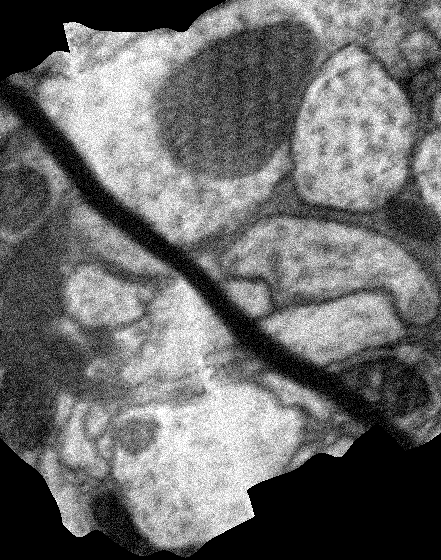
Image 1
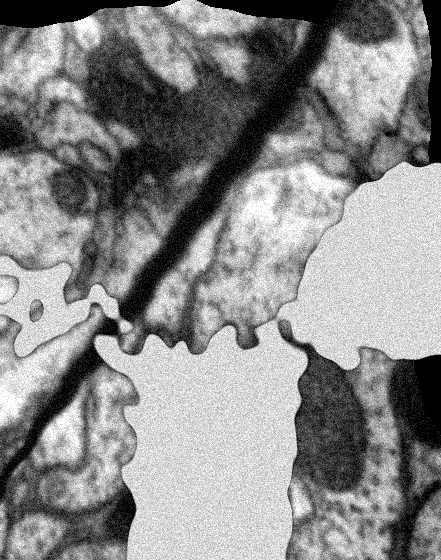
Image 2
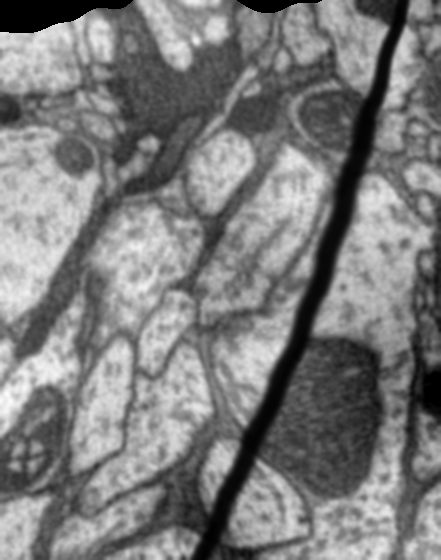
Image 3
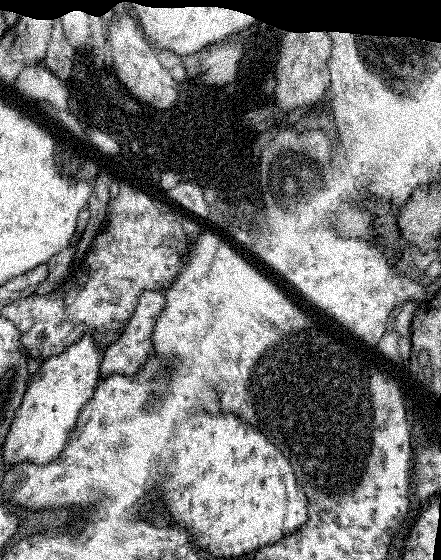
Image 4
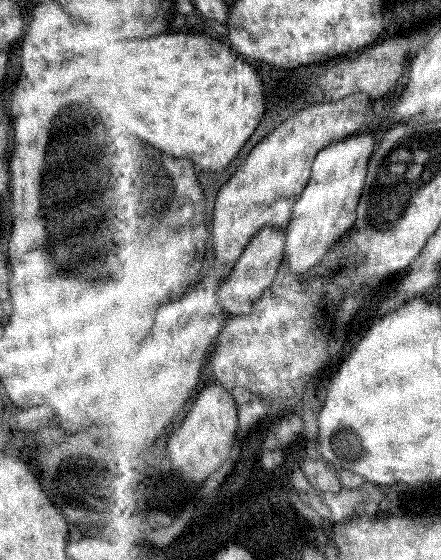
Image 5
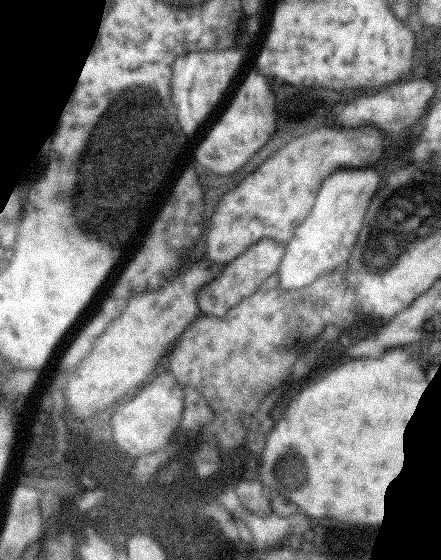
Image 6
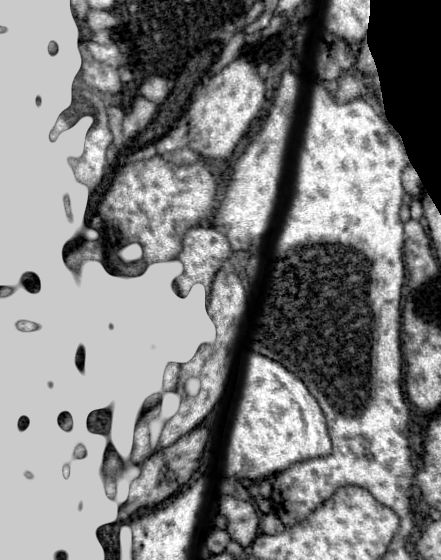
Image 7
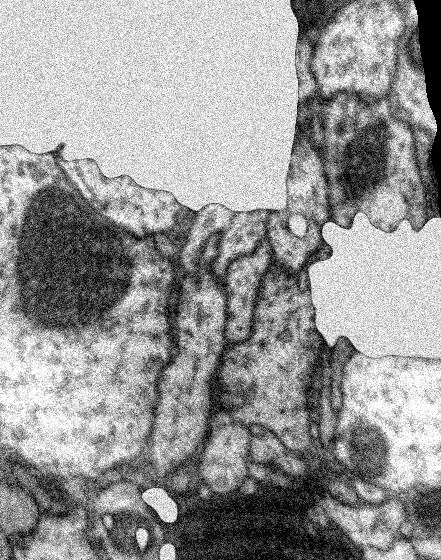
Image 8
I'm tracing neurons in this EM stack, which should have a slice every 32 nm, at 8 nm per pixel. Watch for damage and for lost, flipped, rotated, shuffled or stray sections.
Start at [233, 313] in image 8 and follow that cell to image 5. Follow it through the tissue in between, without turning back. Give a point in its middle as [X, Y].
[255, 268]

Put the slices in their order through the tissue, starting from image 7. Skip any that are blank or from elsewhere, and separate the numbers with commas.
7, 3, 5, 6, 1, 2, 4, 8

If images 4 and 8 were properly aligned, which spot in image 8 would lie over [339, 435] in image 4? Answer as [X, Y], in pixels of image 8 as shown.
[49, 239]

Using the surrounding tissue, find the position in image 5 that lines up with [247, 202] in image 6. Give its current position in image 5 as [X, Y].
[242, 191]

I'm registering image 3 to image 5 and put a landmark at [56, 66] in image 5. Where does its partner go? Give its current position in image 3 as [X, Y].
[361, 520]

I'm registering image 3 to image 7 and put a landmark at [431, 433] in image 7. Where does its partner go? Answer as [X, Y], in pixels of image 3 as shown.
[423, 504]

